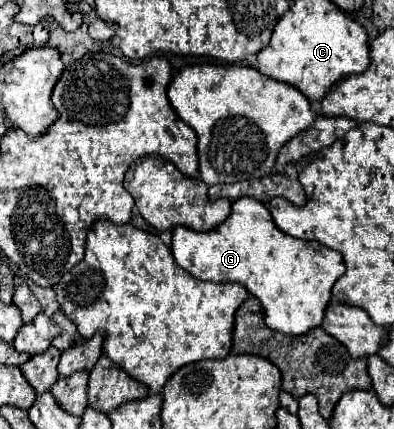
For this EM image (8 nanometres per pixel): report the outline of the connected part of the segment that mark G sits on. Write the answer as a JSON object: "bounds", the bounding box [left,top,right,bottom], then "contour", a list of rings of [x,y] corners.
{"bounds":[172,197,346,335],"contour":[[[240,197],[232,203],[232,213],[230,217],[214,227],[212,231],[194,231],[188,227],[174,227],[172,229],[172,255],[176,263],[186,269],[190,275],[202,281],[236,281],[242,283],[254,297],[260,299],[262,309],[264,309],[264,319],[270,329],[288,333],[288,335],[302,335],[308,333],[312,327],[318,327],[324,319],[324,311],[330,301],[330,289],[336,283],[336,279],[346,271],[344,259],[338,251],[324,247],[324,245],[314,245],[304,239],[294,239],[280,231],[274,221],[270,211],[266,209],[264,203],[260,203],[254,197]]]}

